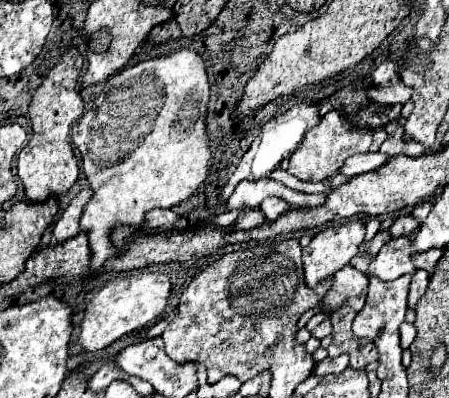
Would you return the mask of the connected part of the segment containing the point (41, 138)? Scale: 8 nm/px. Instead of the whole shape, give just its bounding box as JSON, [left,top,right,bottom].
[18,48,84,203]

